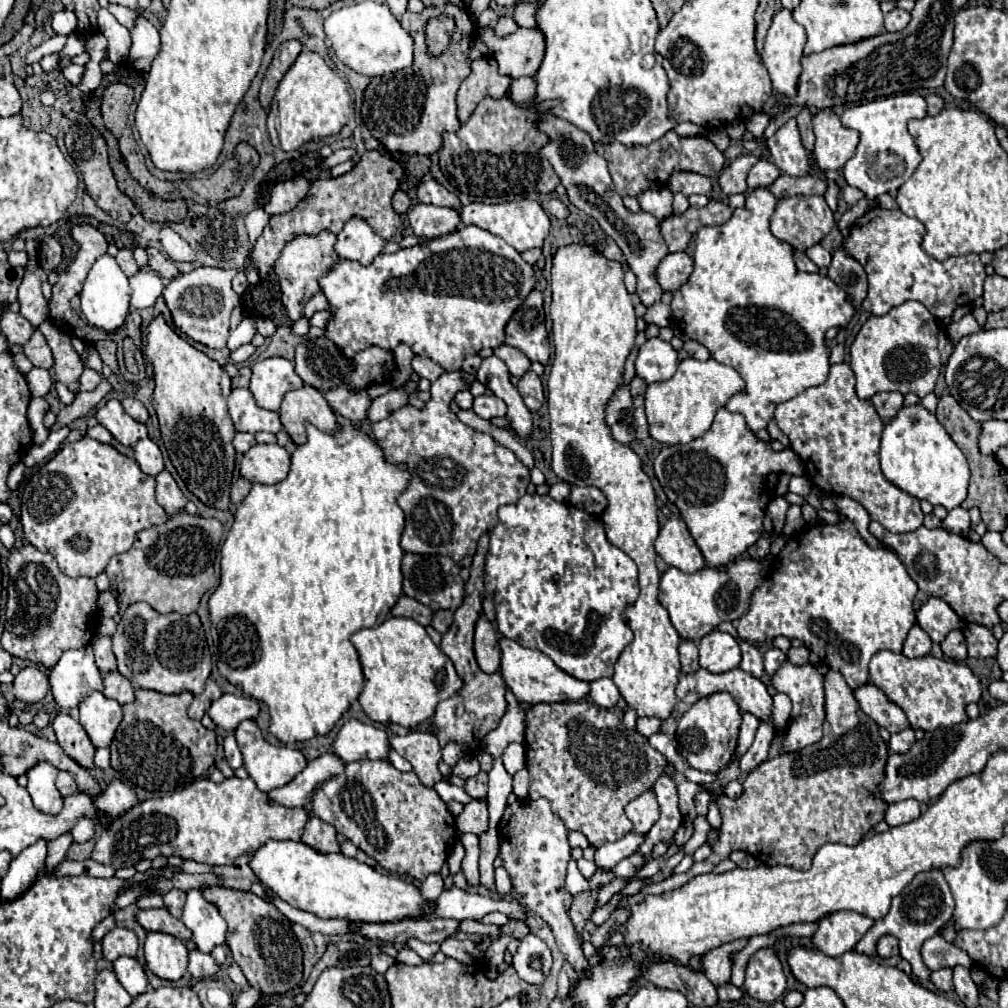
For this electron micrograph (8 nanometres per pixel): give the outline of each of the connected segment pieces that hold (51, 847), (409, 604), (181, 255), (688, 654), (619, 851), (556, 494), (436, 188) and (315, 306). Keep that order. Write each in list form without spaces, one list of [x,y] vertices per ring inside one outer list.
[[[64,834],[64,836],[60,836],[60,838],[56,838],[56,840],[52,840],[48,844],[48,856],[46,856],[46,872],[48,874],[54,874],[56,866],[62,860],[66,860],[66,852],[68,852],[70,844],[72,844],[72,836],[70,834]]]
[[[402,596],[398,600],[398,604],[392,608],[392,616],[398,616],[398,618],[412,618],[416,620],[418,624],[422,626],[428,626],[430,620],[432,620],[432,610],[424,604],[420,604],[418,600],[412,600],[408,596]]]
[[[164,226],[160,230],[160,244],[172,260],[180,260],[180,262],[196,260],[196,252],[190,248],[190,244],[180,234],[176,234],[170,226]]]
[[[682,640],[680,642],[680,664],[682,664],[682,672],[688,674],[688,672],[696,672],[700,668],[698,664],[698,648],[692,640]]]
[[[630,832],[628,836],[616,842],[608,842],[596,850],[596,864],[600,868],[614,868],[620,860],[632,856],[642,842],[644,842],[644,836],[636,836],[634,832]]]
[[[556,482],[552,488],[550,488],[550,496],[558,502],[566,502],[568,500],[568,494],[570,494],[570,484],[566,482]]]
[[[436,180],[422,182],[418,186],[418,202],[434,204],[434,206],[448,206],[448,208],[460,208],[460,200],[452,196],[444,186],[440,186]]]
[[[316,294],[316,296],[312,296],[306,304],[304,304],[304,312],[302,312],[302,318],[310,318],[314,312],[318,312],[318,310],[328,310],[328,302],[326,302],[326,298],[322,296],[322,294]]]

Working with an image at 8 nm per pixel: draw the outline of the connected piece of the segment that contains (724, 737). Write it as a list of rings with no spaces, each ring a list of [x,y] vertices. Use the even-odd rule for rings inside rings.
[[[716,692],[712,696],[706,696],[680,716],[676,730],[678,752],[692,768],[700,772],[718,774],[736,754],[740,724],[742,724],[742,712],[738,704],[732,700],[732,696],[728,696],[728,692]]]

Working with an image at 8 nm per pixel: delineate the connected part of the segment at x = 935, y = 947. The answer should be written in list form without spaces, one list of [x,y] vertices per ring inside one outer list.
[[[936,934],[936,936],[932,936],[924,942],[922,958],[924,958],[924,964],[930,970],[938,970],[938,968],[946,968],[946,966],[950,966],[950,968],[954,968],[954,966],[964,966],[964,968],[974,966],[974,962],[968,958],[968,954],[964,950],[946,942],[940,934]]]

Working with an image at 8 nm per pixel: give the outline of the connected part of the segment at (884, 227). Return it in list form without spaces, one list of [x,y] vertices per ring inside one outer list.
[[[872,208],[856,220],[850,232],[852,236],[844,248],[864,266],[868,274],[868,296],[862,302],[862,310],[872,316],[884,316],[890,308],[900,306],[906,300],[916,300],[922,302],[932,316],[942,320],[950,318],[956,306],[972,304],[982,296],[986,272],[978,254],[950,256],[948,260],[928,256],[922,248],[924,224],[902,214],[900,210]]]

